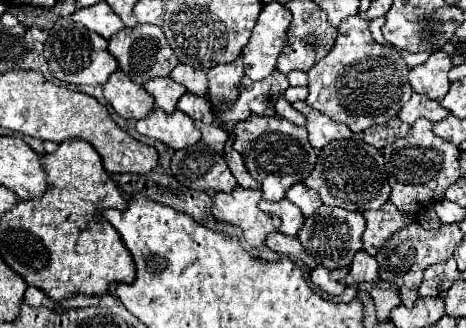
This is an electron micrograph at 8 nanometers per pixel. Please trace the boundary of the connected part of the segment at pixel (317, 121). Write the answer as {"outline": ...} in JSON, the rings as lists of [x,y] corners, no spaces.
{"outline":[[[295,102],[293,108],[299,110],[307,118],[305,126],[309,132],[309,144],[315,150],[323,150],[333,140],[349,140],[353,136],[353,132],[345,124],[339,124],[339,122],[327,118],[325,114],[311,108],[307,102]]]}

